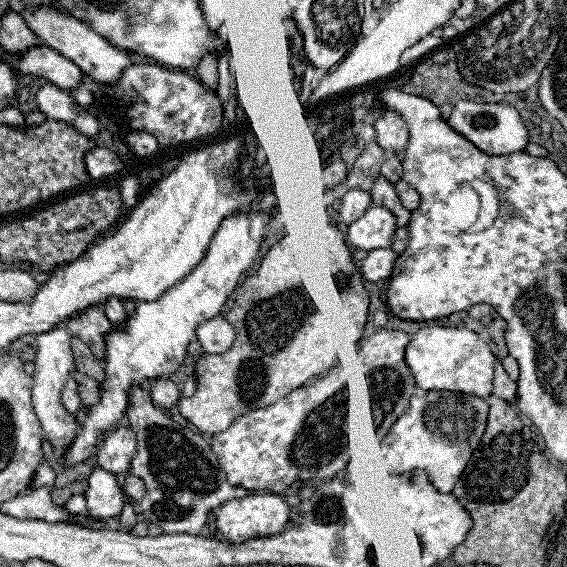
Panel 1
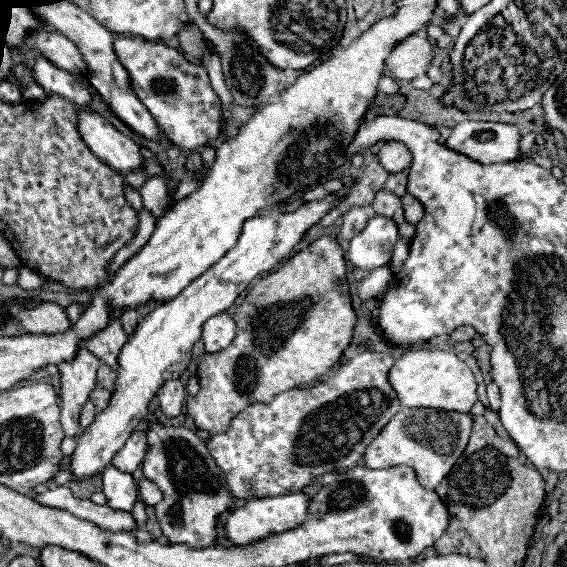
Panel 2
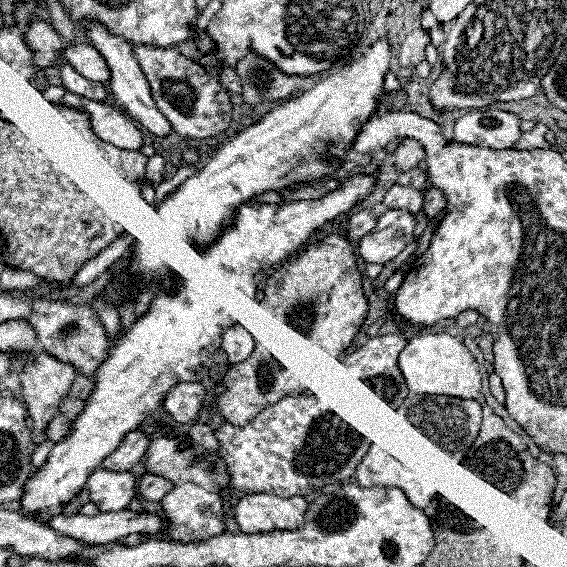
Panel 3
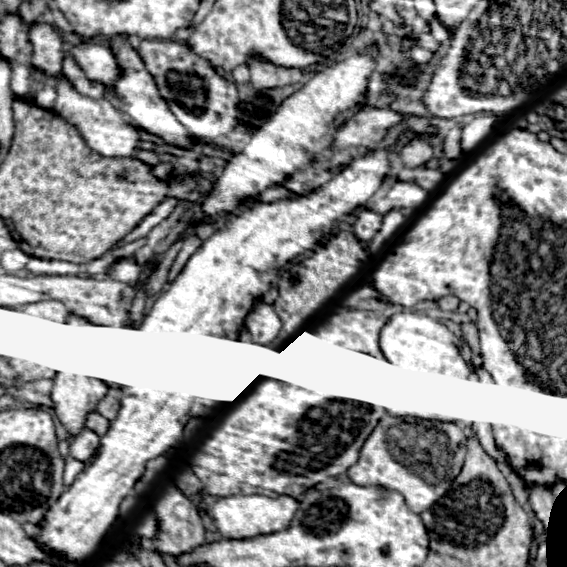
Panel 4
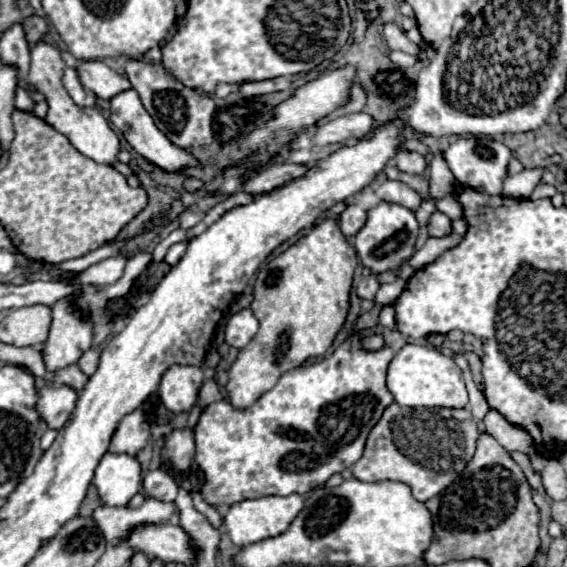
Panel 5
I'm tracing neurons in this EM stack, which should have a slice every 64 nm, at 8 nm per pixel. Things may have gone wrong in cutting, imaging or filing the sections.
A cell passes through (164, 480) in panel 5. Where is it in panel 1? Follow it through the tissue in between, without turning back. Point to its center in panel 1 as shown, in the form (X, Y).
(136, 489)

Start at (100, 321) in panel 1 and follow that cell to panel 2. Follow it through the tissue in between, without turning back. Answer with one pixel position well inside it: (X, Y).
(108, 345)

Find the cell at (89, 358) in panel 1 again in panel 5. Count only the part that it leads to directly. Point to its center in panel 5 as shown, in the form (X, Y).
(89, 363)

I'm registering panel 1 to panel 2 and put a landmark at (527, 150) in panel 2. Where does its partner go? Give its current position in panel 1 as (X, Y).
(531, 142)

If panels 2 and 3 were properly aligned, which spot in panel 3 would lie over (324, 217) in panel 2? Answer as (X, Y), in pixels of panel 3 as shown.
(330, 215)

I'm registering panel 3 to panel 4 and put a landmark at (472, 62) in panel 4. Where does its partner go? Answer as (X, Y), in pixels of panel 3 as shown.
(459, 67)

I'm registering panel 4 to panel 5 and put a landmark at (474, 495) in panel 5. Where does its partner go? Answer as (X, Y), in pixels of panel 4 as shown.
(463, 512)

